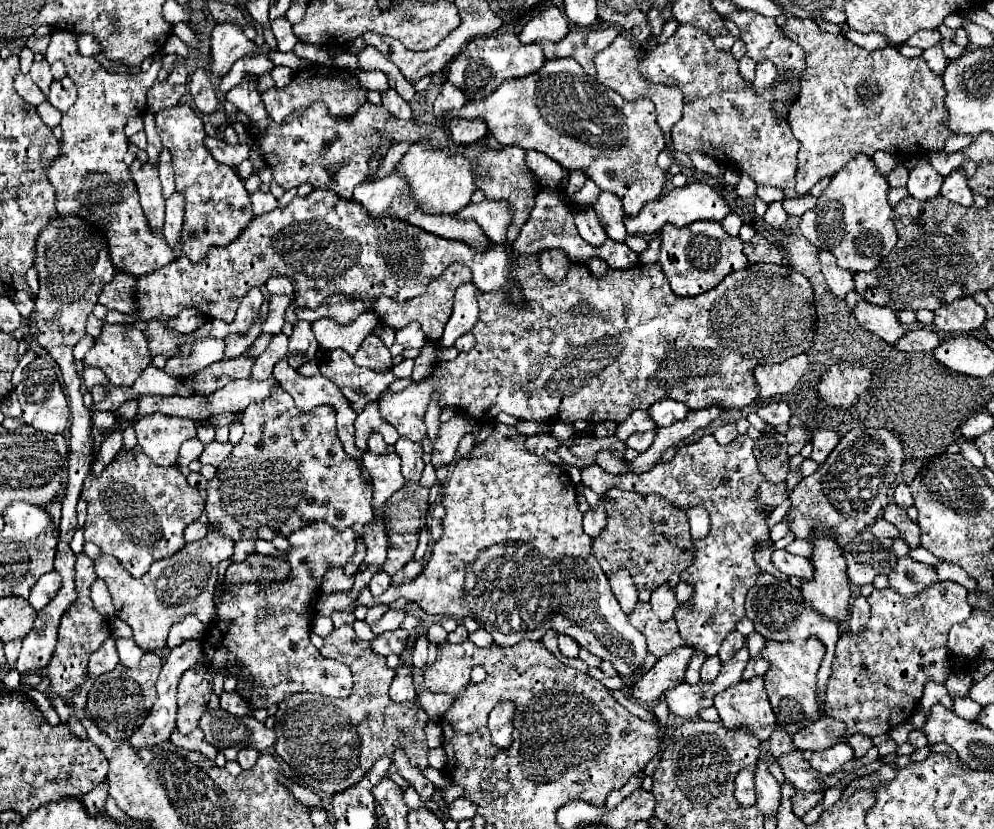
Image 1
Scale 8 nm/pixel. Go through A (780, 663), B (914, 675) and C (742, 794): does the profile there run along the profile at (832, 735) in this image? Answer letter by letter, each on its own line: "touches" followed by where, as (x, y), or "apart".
A: touches (807, 725)
B: touches (841, 720)
C: apart

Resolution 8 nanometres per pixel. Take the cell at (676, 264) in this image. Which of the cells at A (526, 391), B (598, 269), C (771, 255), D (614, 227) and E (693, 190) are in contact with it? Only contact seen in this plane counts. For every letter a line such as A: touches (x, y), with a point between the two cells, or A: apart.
A: touches (698, 294)
B: apart
C: touches (744, 254)
D: apart
E: touches (688, 224)

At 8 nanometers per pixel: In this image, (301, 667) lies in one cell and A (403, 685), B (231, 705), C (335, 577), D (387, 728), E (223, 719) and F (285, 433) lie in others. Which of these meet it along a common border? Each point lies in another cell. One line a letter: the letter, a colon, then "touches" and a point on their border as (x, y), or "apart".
A: apart
B: touches (240, 693)
C: touches (326, 570)
D: touches (334, 659)
E: touches (200, 716)
F: touches (335, 528)

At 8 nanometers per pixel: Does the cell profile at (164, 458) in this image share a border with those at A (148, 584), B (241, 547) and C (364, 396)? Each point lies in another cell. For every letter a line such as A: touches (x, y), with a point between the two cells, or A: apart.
A: apart
B: apart
C: apart

